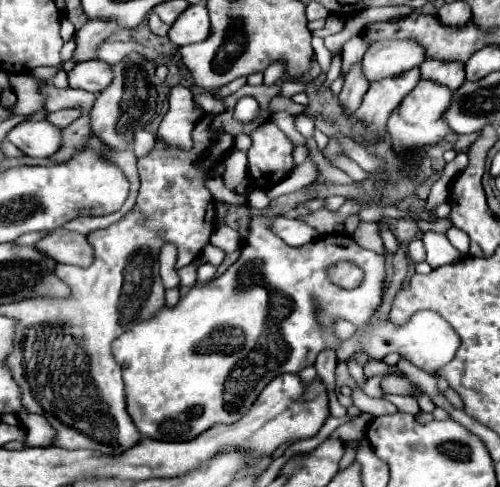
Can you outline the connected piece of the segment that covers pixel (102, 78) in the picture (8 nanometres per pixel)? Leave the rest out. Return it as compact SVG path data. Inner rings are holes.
M93 61L93 63L79 63L69 71L69 85L73 89L85 89L91 93L103 91L113 81L111 63Z

